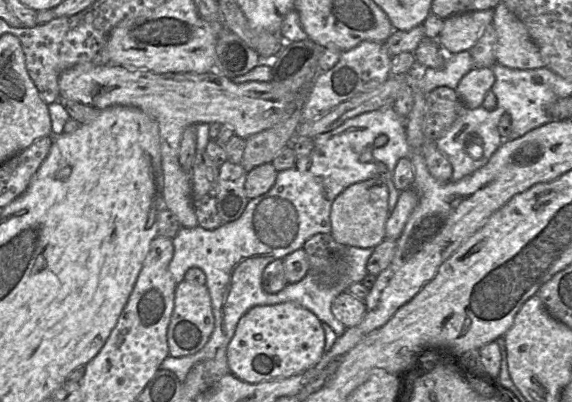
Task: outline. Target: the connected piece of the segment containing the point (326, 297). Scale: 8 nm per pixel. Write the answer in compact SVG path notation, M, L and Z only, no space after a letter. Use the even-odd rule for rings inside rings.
M393 106L380 108L371 112L365 112L346 120L332 131L322 133L314 137L314 147L311 153L299 158L293 168L278 172L276 181L272 188L265 194L249 200L242 215L235 221L224 223L214 230L206 230L199 225L193 228L180 227L177 235L172 238L174 254L168 269L178 284L185 280L185 273L191 267L200 268L206 276L206 287L211 297L211 306L214 315L214 329L205 344L197 353L183 356L167 356L161 363L160 369L172 371L180 381L184 381L190 369L200 361L214 358L217 351L222 347L228 347L233 338L241 317L254 306L273 305L277 303L297 303L310 311L318 318L329 324L335 333L341 336L346 326L341 323L332 313L333 300L342 292L348 290L354 283L363 281L367 272L367 262L374 248L347 247L345 255L345 272L332 286L323 286L318 283L313 272L309 272L297 283L287 284L276 294L269 294L262 288L262 274L268 264L276 259L283 259L288 254L303 248L304 243L316 234L331 233L330 212L331 206L337 196L349 186L358 182L366 181L375 177L381 178L387 185L389 191L388 210L389 215L396 207L400 191L395 187L393 171L399 159L410 157L411 148L406 136L406 118L395 112ZM385 135L387 143L380 147L374 147L375 139ZM364 148L371 148L373 160L362 163L360 155Z

